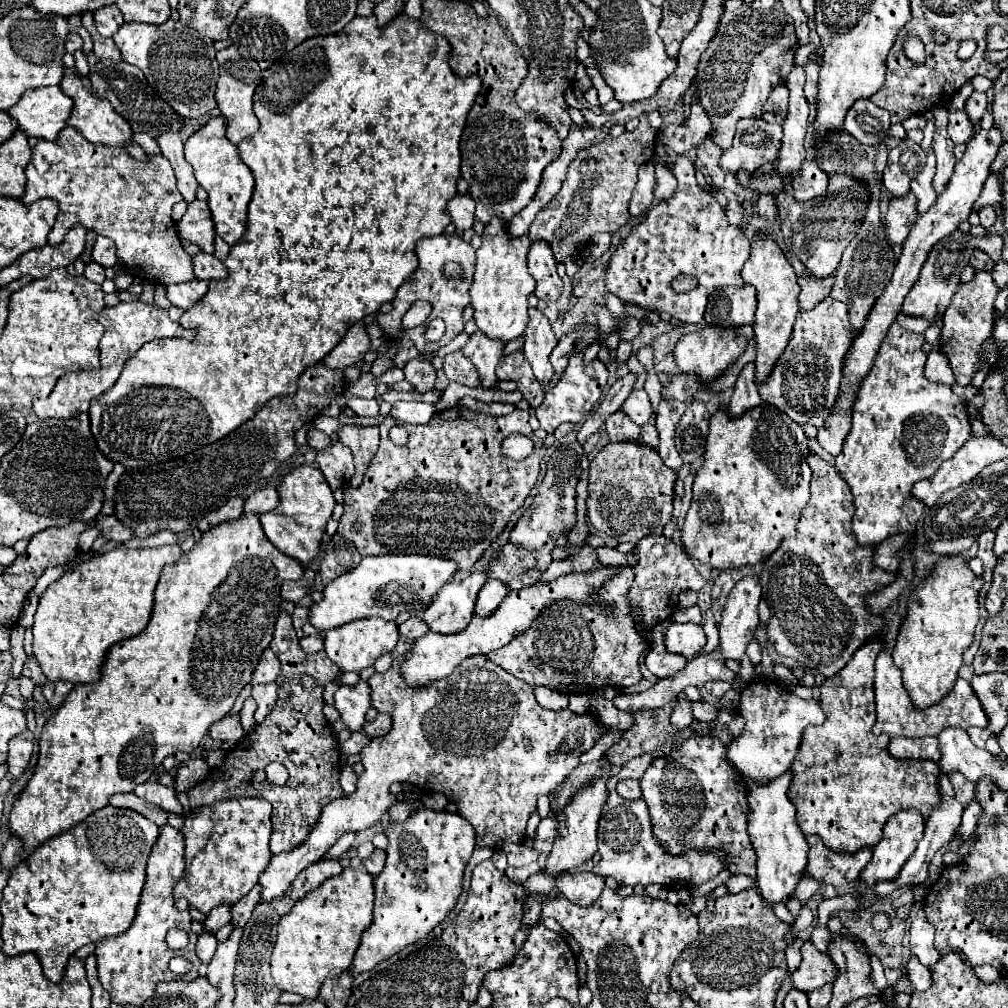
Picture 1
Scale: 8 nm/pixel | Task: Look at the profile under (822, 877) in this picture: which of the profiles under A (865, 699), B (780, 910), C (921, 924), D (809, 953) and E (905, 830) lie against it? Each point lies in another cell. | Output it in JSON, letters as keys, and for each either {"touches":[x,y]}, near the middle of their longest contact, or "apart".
{"A":{"touches":[835,850]},"B":"apart","C":"apart","D":"apart","E":{"touches":[865,864]}}

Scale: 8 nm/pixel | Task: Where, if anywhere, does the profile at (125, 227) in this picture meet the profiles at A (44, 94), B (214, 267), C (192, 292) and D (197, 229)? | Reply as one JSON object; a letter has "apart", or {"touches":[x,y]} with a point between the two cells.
{"A":{"touches":[56,137]},"B":{"touches":[192,269]},"C":{"touches":[181,282]},"D":{"touches":[177,231]}}

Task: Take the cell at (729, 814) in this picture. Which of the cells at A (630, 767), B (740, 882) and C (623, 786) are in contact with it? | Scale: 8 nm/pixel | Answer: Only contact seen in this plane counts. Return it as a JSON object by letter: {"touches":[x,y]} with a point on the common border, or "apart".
{"A":{"touches":[648,766]},"B":{"touches":[744,874]},"C":{"touches":[640,787]}}

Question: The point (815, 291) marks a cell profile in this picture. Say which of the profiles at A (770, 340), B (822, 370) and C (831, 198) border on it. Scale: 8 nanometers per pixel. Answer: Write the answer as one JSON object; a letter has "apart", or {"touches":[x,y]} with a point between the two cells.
{"A":{"touches":[798,293]},"B":{"touches":[815,304]},"C":{"touches":[816,277]}}

